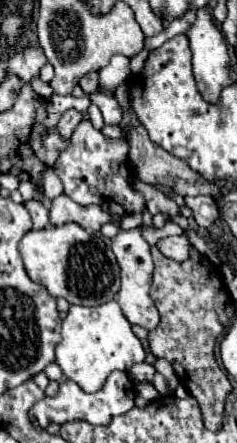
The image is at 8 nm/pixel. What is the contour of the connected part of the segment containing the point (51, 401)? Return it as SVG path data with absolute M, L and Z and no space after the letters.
M115 371L107 383L95 391L95 393L85 393L79 385L75 385L73 381L65 381L59 387L59 395L57 397L45 397L41 401L37 401L31 409L31 415L37 423L37 427L47 427L49 423L67 423L67 421L87 421L91 425L107 425L113 417L117 415L125 415L127 411L131 411L135 407L135 385L129 381L129 377L123 371Z

